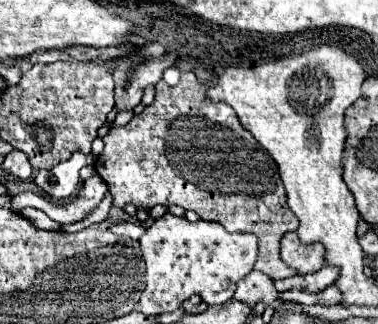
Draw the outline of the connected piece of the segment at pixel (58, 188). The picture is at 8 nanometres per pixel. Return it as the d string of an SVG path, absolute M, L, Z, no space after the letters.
M73 152L73 156L67 162L57 164L53 170L39 170L35 184L53 200L67 200L79 184L79 170L87 164L95 162L93 154Z

